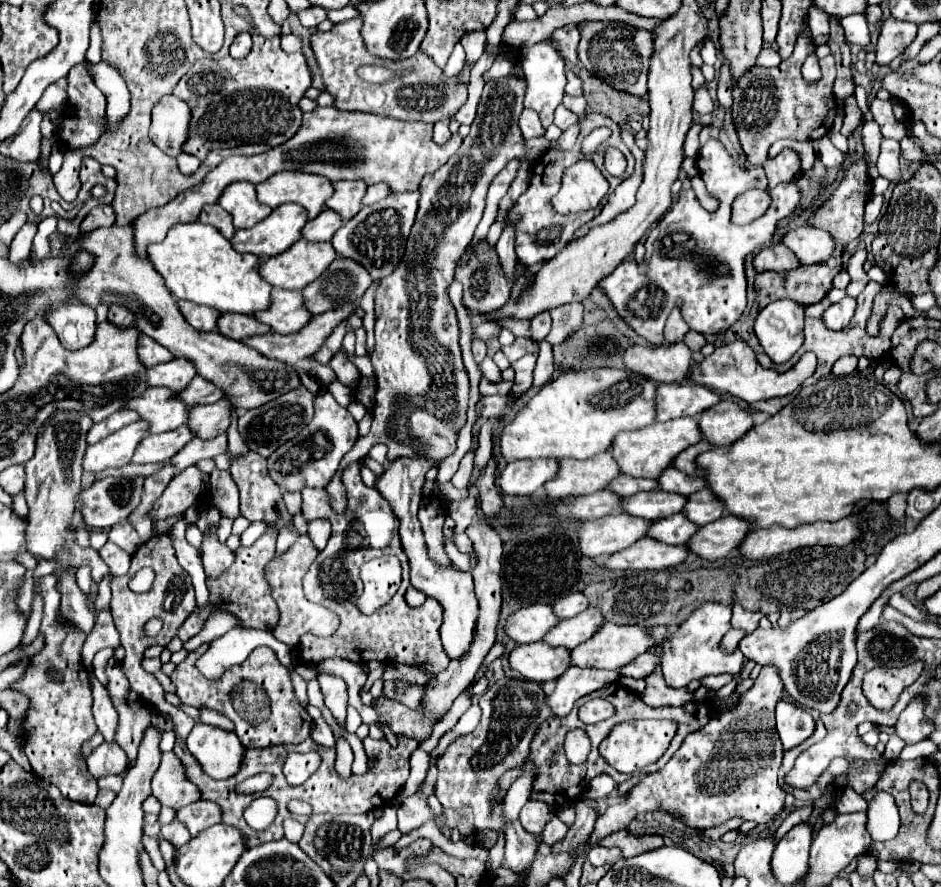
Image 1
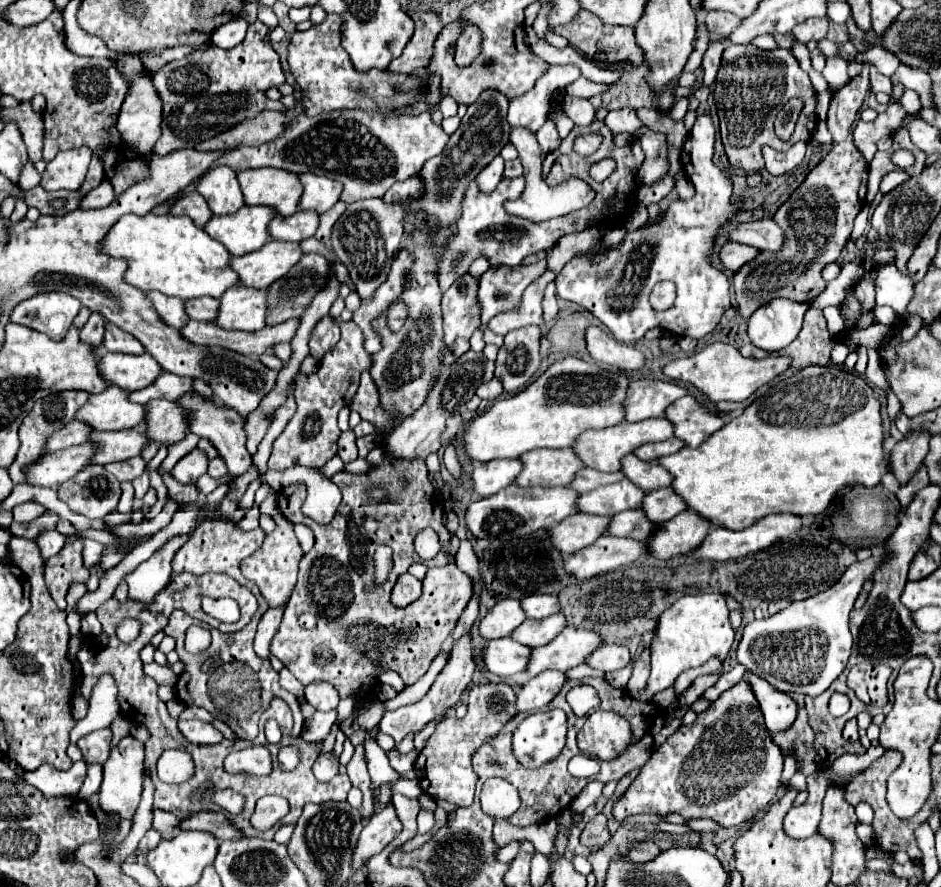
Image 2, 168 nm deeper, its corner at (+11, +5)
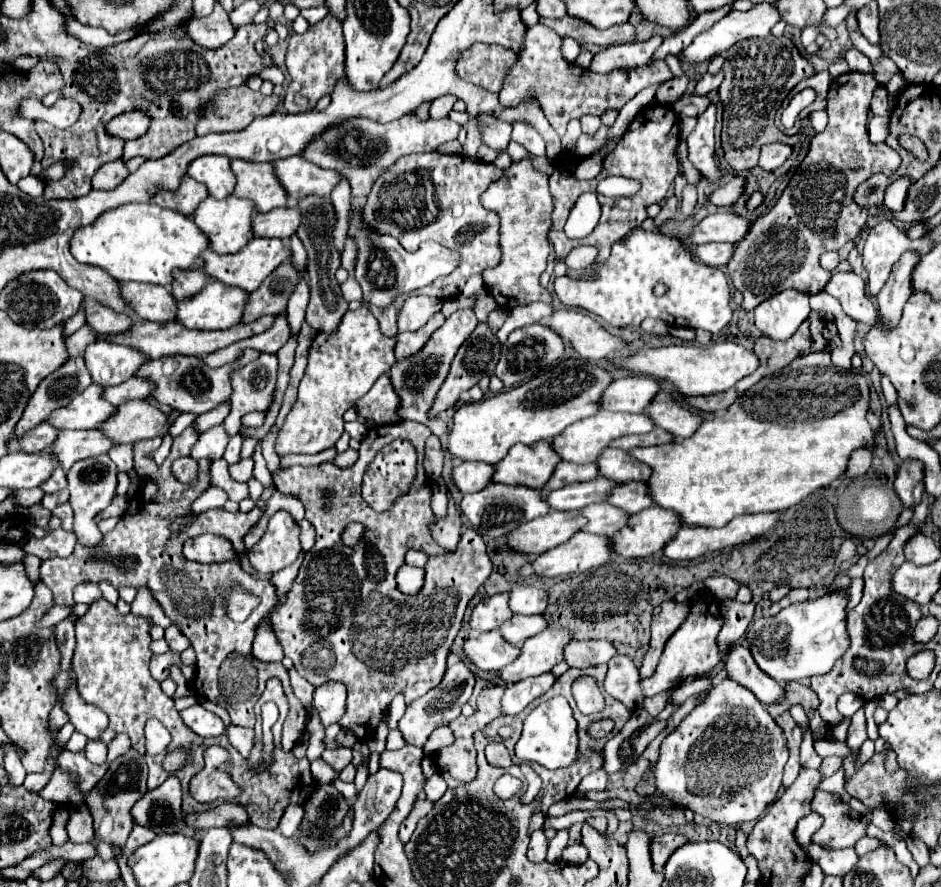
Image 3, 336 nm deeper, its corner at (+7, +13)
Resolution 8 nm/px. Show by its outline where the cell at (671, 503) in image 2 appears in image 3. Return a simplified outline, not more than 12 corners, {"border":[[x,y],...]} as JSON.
{"border":[[624,482],[606,502],[628,514],[654,504],[644,482]]}

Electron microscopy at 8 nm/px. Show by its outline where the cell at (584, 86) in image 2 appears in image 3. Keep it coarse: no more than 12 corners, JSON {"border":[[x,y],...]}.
{"border":[[644,42],[614,44],[594,54],[590,70],[642,66],[662,44]]}

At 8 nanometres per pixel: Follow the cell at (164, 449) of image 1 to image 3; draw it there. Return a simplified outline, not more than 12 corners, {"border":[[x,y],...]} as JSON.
{"border":[[62,430],[50,446],[60,468],[104,454],[100,430]]}

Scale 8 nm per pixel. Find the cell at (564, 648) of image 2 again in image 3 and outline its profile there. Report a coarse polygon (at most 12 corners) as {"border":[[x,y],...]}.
{"border":[[546,628],[522,642],[520,656],[498,670],[510,684],[562,662],[566,630]]}

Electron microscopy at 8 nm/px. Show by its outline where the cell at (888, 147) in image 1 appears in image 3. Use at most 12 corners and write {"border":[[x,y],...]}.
{"border":[[892,180],[886,188],[886,208],[904,208],[910,180]]}

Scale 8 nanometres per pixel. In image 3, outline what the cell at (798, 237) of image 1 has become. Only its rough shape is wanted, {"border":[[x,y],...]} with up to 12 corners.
{"border":[[716,212],[692,228],[692,244],[732,242],[748,232],[748,218]]}

